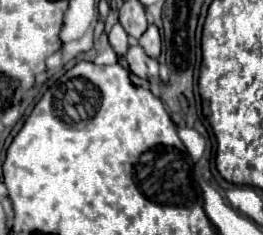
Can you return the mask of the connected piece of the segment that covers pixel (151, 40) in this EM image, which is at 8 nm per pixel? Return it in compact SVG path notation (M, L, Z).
M149 24L147 32L139 38L139 44L141 44L141 48L145 50L147 56L159 58L159 54L161 54L161 38L159 38L159 30L157 30L155 24Z

